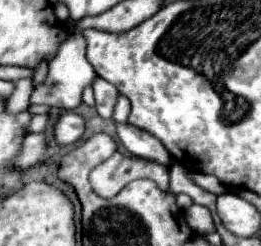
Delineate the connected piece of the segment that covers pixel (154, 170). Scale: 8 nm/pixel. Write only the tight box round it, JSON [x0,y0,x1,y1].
[89,153,169,199]

